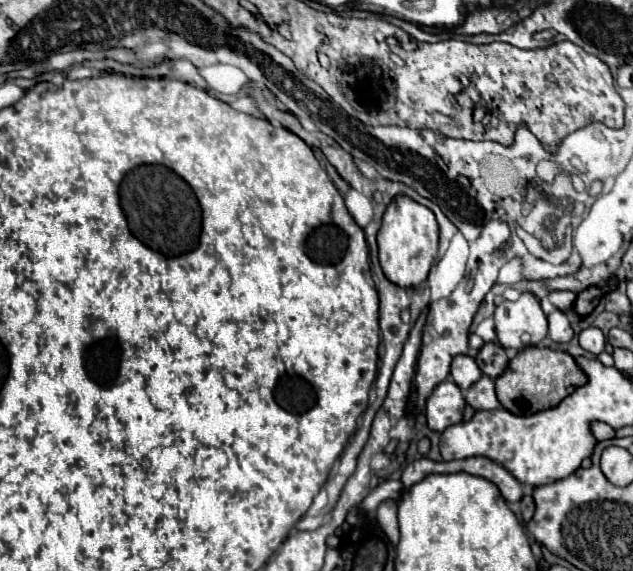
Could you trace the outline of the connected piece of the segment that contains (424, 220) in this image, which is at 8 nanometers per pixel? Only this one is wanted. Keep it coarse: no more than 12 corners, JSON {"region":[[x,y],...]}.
{"region":[[394,197],[378,231],[384,275],[418,287],[438,255],[434,213]]}

